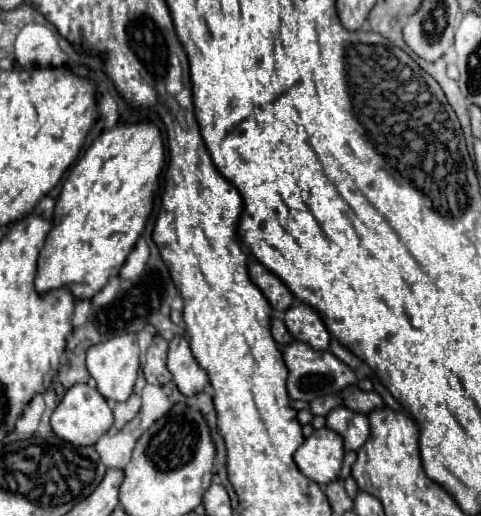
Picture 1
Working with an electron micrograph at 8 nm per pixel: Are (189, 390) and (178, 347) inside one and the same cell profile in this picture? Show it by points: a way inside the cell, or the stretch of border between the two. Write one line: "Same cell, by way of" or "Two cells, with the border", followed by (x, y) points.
Same cell, by way of (179, 369)

